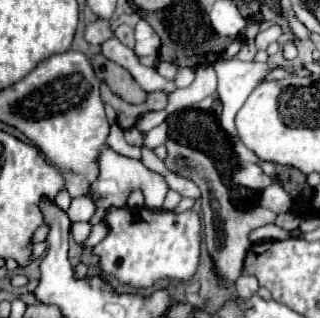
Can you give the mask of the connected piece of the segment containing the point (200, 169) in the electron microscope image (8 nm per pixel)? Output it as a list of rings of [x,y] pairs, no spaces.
[[[166,139],[166,159],[164,159],[164,165],[168,171],[172,173],[178,173],[182,177],[188,177],[192,179],[198,189],[200,189],[200,201],[202,201],[202,223],[204,223],[204,241],[206,241],[206,251],[214,263],[214,273],[220,277],[222,285],[234,285],[238,275],[240,275],[240,269],[242,269],[242,261],[246,257],[246,251],[250,249],[250,231],[262,227],[262,225],[268,225],[268,223],[274,223],[274,217],[276,213],[266,209],[266,215],[264,219],[260,217],[252,217],[252,215],[244,215],[242,211],[238,211],[232,203],[230,203],[230,189],[222,183],[222,177],[214,165],[214,161],[202,153],[202,151],[194,151],[190,147],[184,147],[184,145],[178,145],[176,141],[172,139]]]

